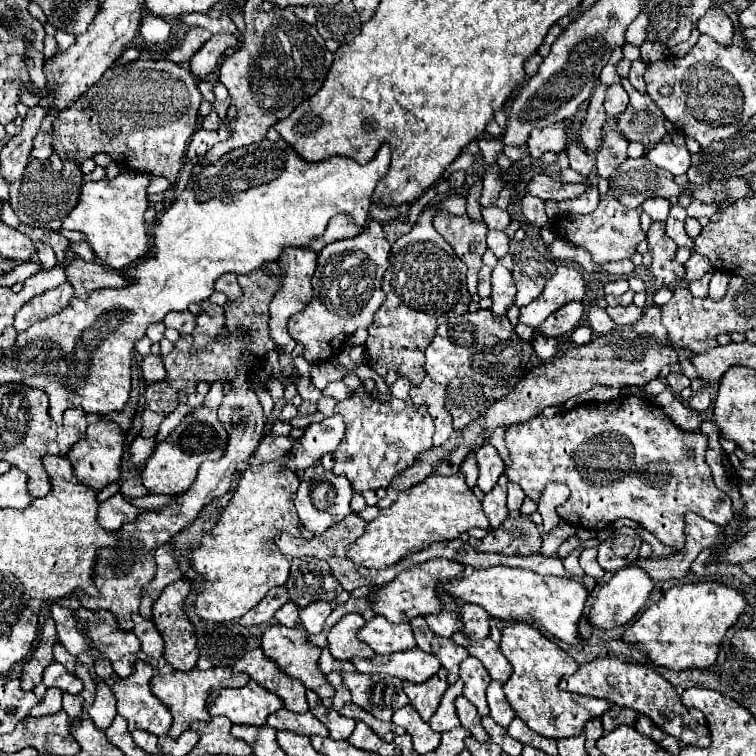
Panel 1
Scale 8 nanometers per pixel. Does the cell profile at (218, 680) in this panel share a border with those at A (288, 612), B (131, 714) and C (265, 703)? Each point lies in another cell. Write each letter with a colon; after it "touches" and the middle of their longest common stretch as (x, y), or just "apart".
A: apart
B: touches (161, 701)
C: touches (226, 687)

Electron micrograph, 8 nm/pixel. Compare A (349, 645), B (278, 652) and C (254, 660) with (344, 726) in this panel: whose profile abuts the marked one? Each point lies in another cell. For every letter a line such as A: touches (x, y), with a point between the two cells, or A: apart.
A: apart
B: touches (315, 692)
C: touches (306, 700)

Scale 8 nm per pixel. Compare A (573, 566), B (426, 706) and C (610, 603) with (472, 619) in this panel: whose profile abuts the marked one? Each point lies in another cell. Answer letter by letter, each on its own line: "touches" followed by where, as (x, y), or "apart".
A: apart
B: apart
C: apart

